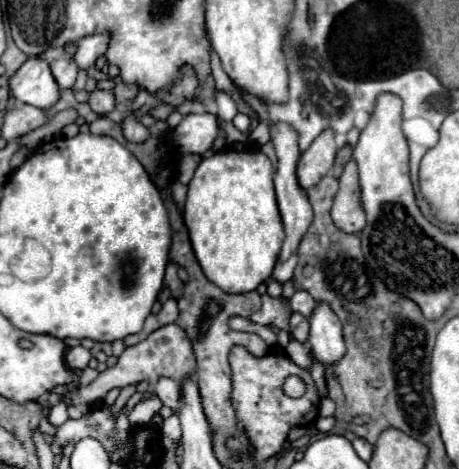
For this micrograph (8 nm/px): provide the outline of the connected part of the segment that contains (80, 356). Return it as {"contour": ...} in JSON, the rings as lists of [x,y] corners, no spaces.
{"contour":[[[74,346],[66,352],[66,364],[70,370],[84,370],[88,366],[90,358],[92,358],[92,354],[84,346]]]}

